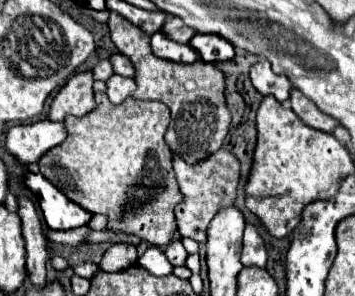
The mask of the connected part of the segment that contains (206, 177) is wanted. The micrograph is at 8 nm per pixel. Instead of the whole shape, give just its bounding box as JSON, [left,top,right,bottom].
[174,147,240,243]

